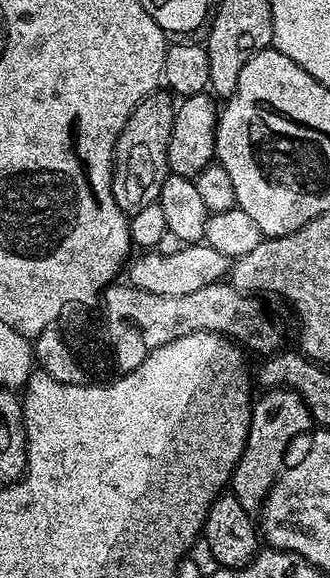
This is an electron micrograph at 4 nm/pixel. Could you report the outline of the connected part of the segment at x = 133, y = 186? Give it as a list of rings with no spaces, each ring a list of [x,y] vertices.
[[[158,89],[133,110],[127,125],[119,133],[117,148],[113,151],[113,196],[127,217],[139,213],[139,209],[147,209],[147,205],[161,198],[163,181],[171,174],[169,142],[174,114],[174,100]]]

